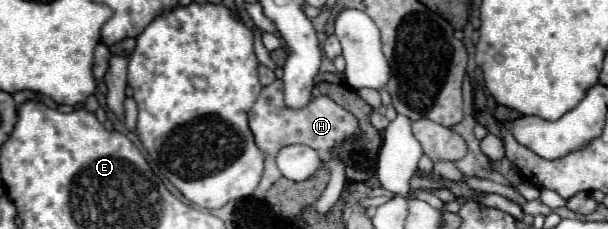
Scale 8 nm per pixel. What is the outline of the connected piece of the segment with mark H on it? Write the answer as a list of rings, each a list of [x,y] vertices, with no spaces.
[[[276,79],[272,85],[262,89],[254,107],[248,113],[248,119],[250,119],[250,129],[254,133],[256,145],[266,153],[266,169],[258,185],[260,193],[266,193],[280,179],[280,171],[274,163],[274,155],[276,151],[280,151],[280,147],[302,143],[314,147],[320,153],[326,153],[334,145],[358,133],[358,119],[352,113],[348,113],[344,107],[340,107],[336,101],[328,99],[328,95],[312,97],[308,101],[308,107],[302,107],[300,111],[292,111],[290,107],[284,107],[284,87],[280,79]]]

